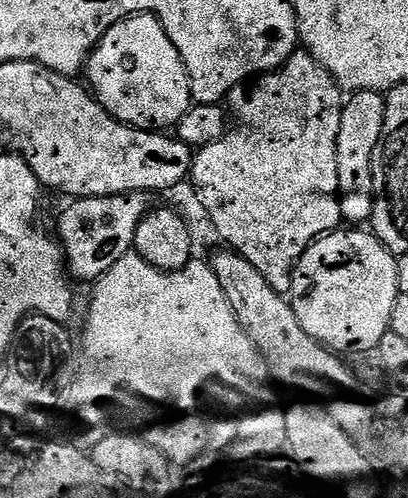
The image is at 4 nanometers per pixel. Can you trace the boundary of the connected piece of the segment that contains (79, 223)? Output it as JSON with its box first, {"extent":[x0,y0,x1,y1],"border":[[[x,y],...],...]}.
{"extent":[56,190,151,280],"border":[[[145,190],[127,194],[109,194],[103,198],[79,198],[58,218],[56,237],[61,245],[69,273],[75,279],[97,280],[116,260],[131,253],[134,233],[142,219],[150,213],[151,195]]]}

